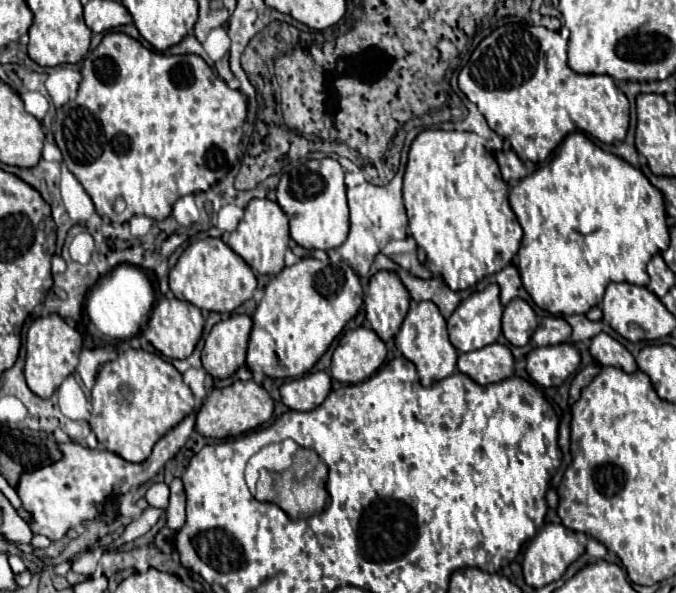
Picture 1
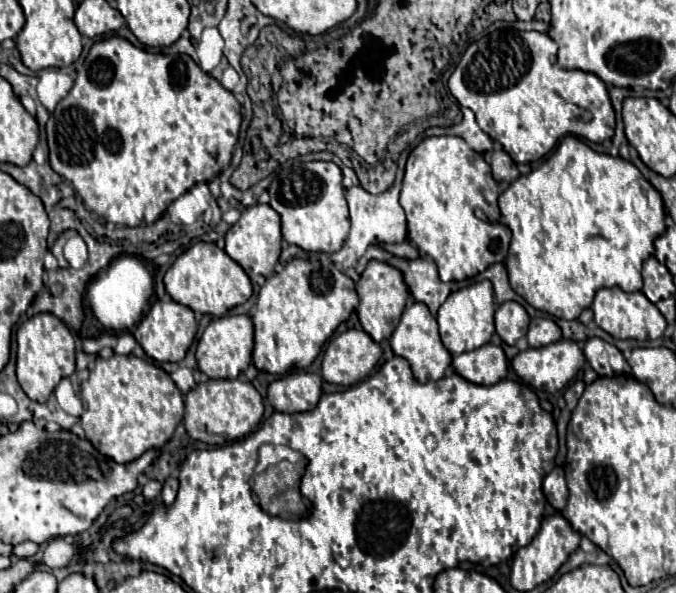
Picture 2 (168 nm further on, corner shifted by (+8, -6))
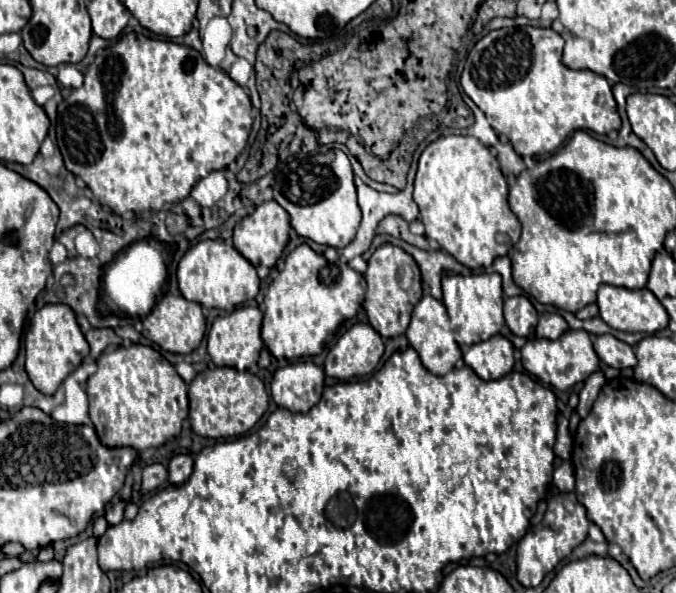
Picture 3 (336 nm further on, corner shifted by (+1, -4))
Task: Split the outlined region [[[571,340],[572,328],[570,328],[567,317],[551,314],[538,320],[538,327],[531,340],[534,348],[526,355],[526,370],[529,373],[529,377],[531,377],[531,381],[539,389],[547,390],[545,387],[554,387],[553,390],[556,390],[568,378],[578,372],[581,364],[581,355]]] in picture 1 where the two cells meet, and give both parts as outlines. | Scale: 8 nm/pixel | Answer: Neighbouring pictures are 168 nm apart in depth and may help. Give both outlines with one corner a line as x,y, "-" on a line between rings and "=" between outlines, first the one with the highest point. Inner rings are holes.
549,315
538,320
531,343
536,346
560,345
572,340
572,328
567,317
=
570,342
560,345
536,346
526,355
527,373
539,389
559,388
580,368
581,355

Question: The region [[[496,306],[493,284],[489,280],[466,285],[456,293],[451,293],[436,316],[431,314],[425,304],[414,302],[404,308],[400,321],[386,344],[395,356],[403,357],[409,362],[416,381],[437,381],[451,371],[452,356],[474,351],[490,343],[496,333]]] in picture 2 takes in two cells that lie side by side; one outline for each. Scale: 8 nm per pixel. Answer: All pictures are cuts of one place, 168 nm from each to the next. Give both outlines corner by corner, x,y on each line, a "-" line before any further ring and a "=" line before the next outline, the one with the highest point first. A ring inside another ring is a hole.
489,280
466,285
447,297
436,313
436,321
443,346
452,356
474,351
490,343
496,333
494,324
496,306
493,284
=
414,302
404,308
400,321
386,344
391,347
395,356
403,357
409,362
413,376
419,383
437,381
451,371
452,355
443,346
436,316
423,303

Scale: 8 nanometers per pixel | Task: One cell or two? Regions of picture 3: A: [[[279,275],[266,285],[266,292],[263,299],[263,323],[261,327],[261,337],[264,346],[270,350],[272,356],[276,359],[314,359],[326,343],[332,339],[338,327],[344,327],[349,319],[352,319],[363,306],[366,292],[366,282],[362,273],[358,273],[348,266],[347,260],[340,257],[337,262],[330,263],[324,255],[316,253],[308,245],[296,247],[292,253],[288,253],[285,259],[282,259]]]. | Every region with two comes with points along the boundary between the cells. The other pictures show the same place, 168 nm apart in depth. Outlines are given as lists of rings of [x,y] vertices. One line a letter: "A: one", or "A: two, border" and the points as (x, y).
A: one

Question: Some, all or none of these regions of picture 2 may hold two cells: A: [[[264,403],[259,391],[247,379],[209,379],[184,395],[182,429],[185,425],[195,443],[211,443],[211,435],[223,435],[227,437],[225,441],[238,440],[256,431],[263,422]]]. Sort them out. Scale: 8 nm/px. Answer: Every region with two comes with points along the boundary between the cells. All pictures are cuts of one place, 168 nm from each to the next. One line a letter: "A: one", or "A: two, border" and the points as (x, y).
A: one

